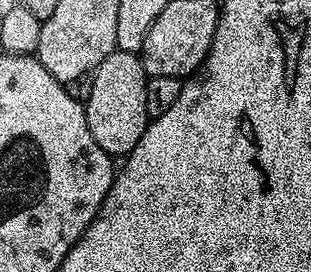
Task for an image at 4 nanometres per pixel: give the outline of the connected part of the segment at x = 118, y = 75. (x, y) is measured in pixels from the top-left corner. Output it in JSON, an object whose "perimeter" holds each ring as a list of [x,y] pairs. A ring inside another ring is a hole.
{"perimeter":[[[115,52],[106,55],[92,77],[90,95],[84,101],[86,123],[94,143],[110,155],[126,155],[142,139],[142,131],[149,123],[146,111],[146,83],[148,74],[139,56],[134,53]]]}

